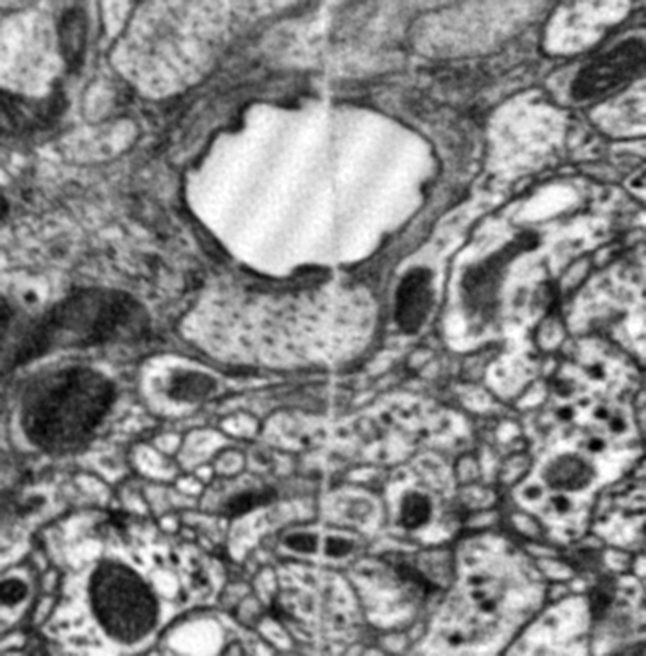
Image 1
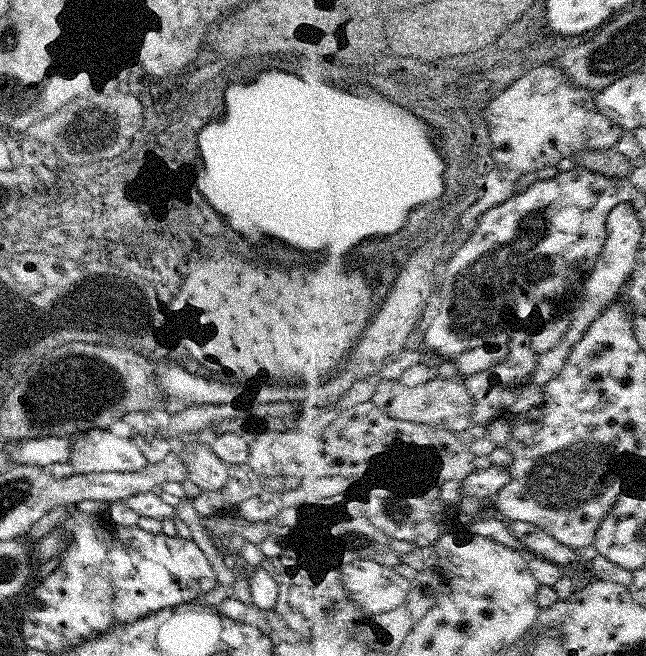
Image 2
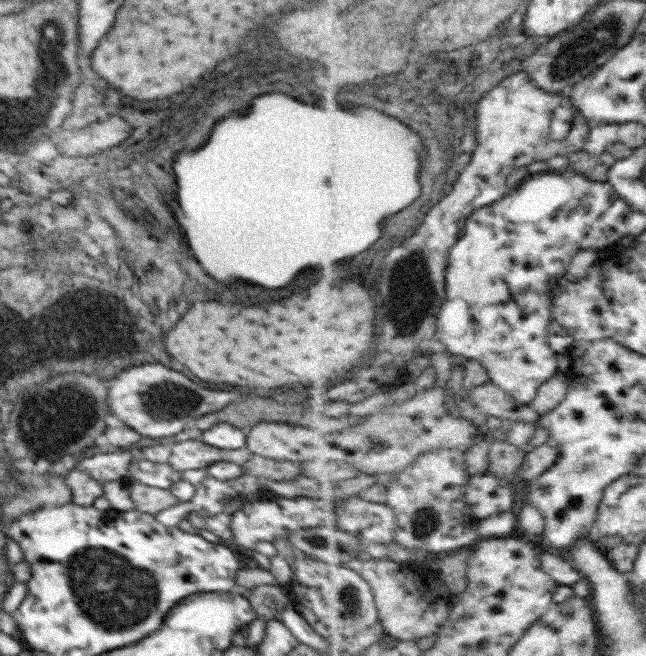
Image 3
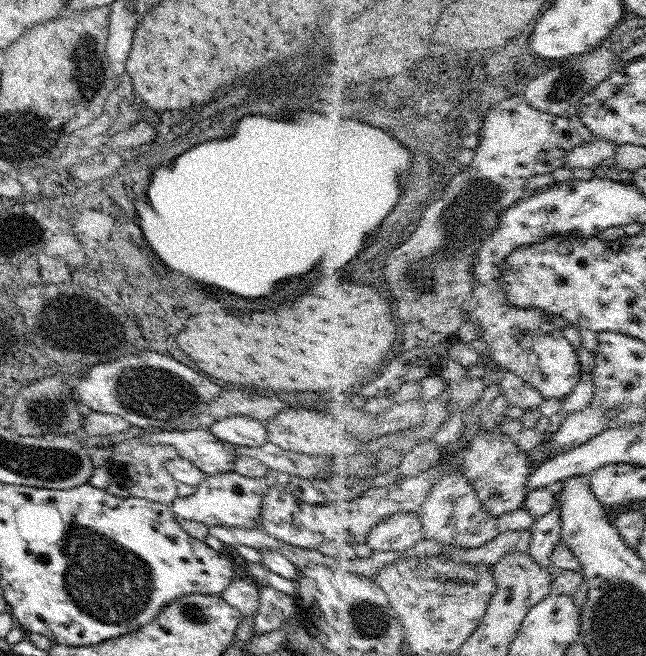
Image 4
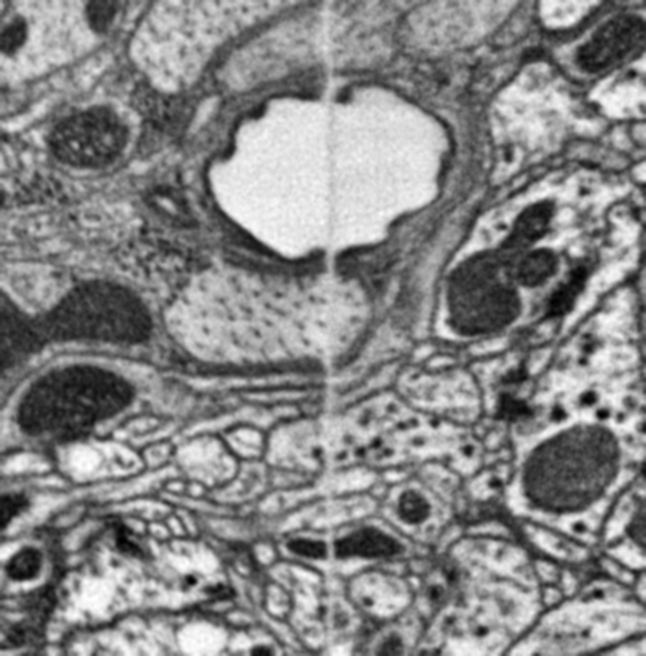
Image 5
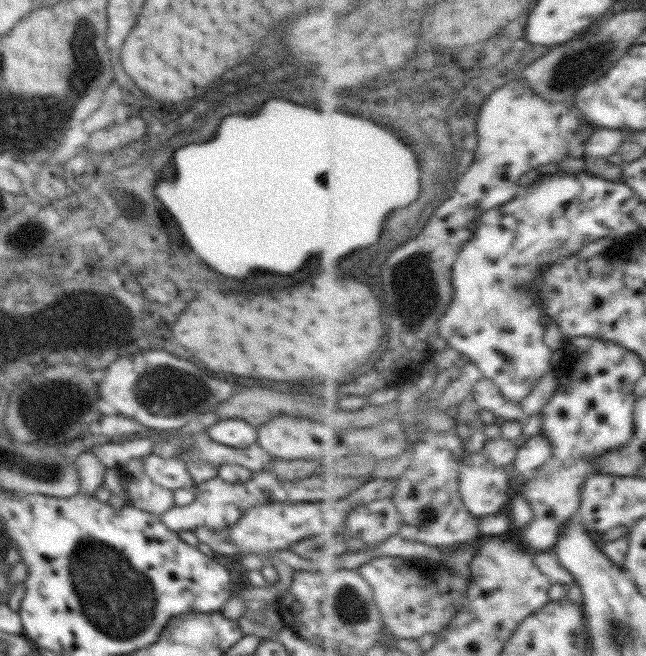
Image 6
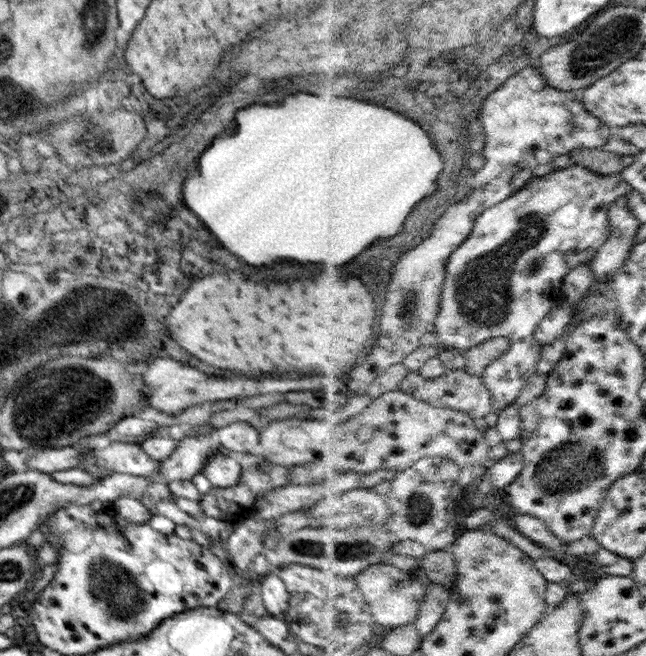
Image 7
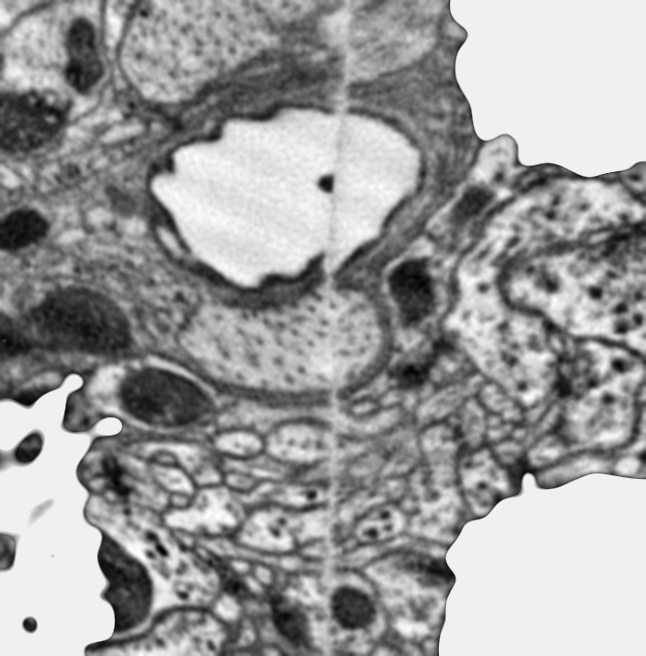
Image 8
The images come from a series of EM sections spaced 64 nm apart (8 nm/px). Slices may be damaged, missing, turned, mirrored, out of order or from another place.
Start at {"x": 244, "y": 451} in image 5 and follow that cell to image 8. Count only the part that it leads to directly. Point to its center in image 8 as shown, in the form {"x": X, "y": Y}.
{"x": 238, "y": 444}

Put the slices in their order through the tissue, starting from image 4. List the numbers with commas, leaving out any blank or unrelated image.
4, 8, 6, 3, 1, 7, 2, 5

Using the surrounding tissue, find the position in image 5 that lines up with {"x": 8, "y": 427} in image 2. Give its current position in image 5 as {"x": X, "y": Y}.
{"x": 1, "y": 440}

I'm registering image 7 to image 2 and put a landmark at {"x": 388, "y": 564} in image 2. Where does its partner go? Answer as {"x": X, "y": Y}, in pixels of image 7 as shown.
{"x": 401, "y": 572}

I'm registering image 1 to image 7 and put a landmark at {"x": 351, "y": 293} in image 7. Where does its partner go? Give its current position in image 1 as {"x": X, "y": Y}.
{"x": 356, "y": 296}

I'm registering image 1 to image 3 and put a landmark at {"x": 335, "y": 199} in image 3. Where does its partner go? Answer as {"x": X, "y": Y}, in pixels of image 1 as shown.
{"x": 337, "y": 204}

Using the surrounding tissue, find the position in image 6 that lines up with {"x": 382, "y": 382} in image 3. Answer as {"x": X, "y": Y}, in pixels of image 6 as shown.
{"x": 389, "y": 376}

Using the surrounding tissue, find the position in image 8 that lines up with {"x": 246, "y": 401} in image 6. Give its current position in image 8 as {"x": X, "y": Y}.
{"x": 255, "y": 413}

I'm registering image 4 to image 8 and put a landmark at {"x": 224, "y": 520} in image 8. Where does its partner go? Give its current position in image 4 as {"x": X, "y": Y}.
{"x": 235, "y": 507}

